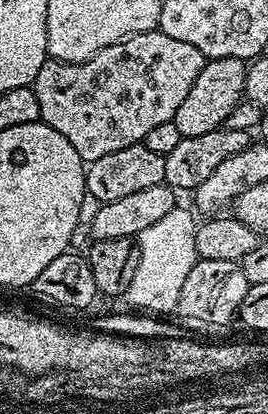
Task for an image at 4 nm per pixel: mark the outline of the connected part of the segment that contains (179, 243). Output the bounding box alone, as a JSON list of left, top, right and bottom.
[126,205,198,313]

